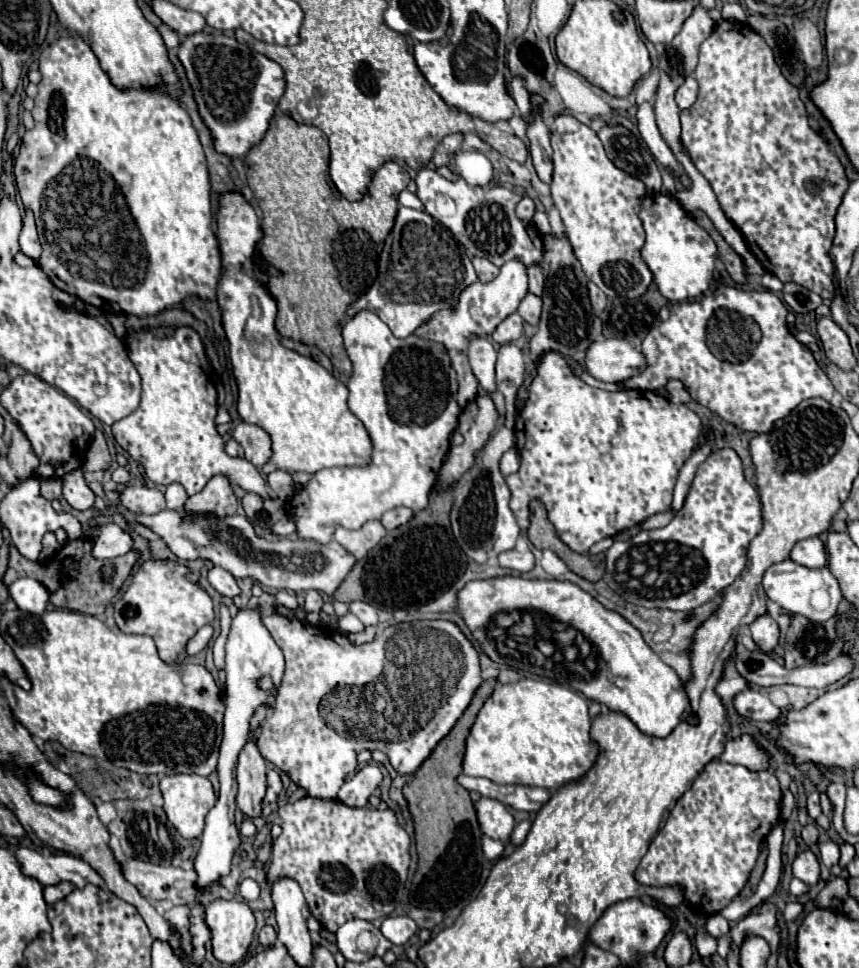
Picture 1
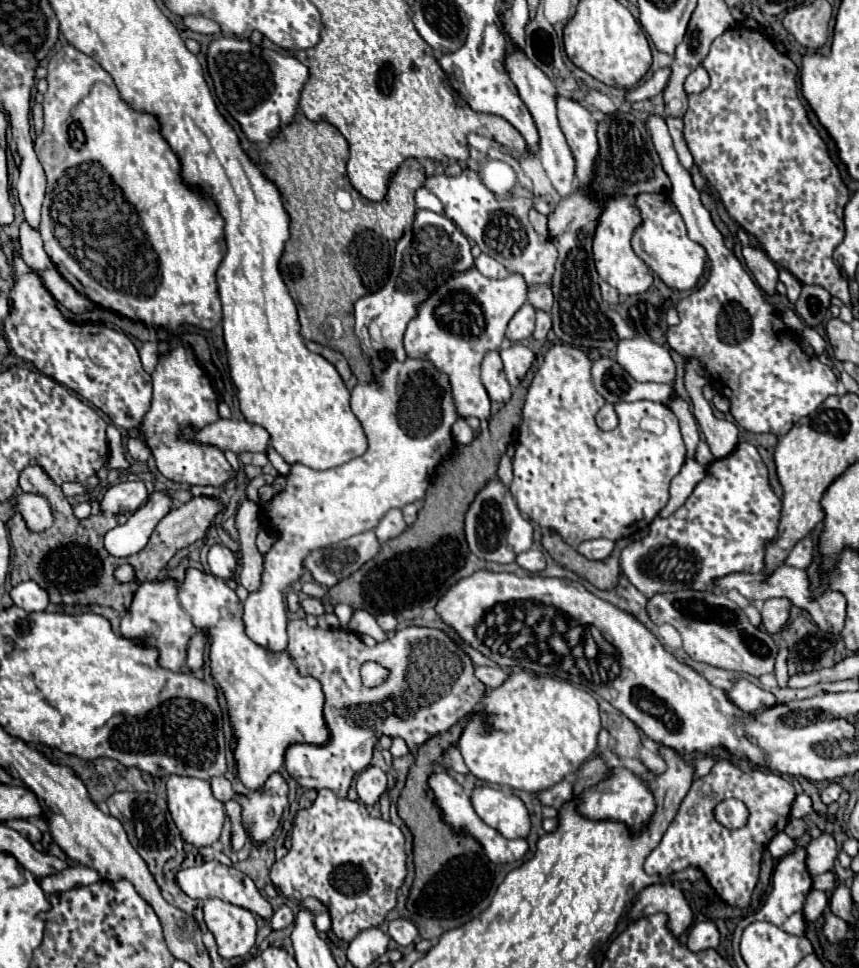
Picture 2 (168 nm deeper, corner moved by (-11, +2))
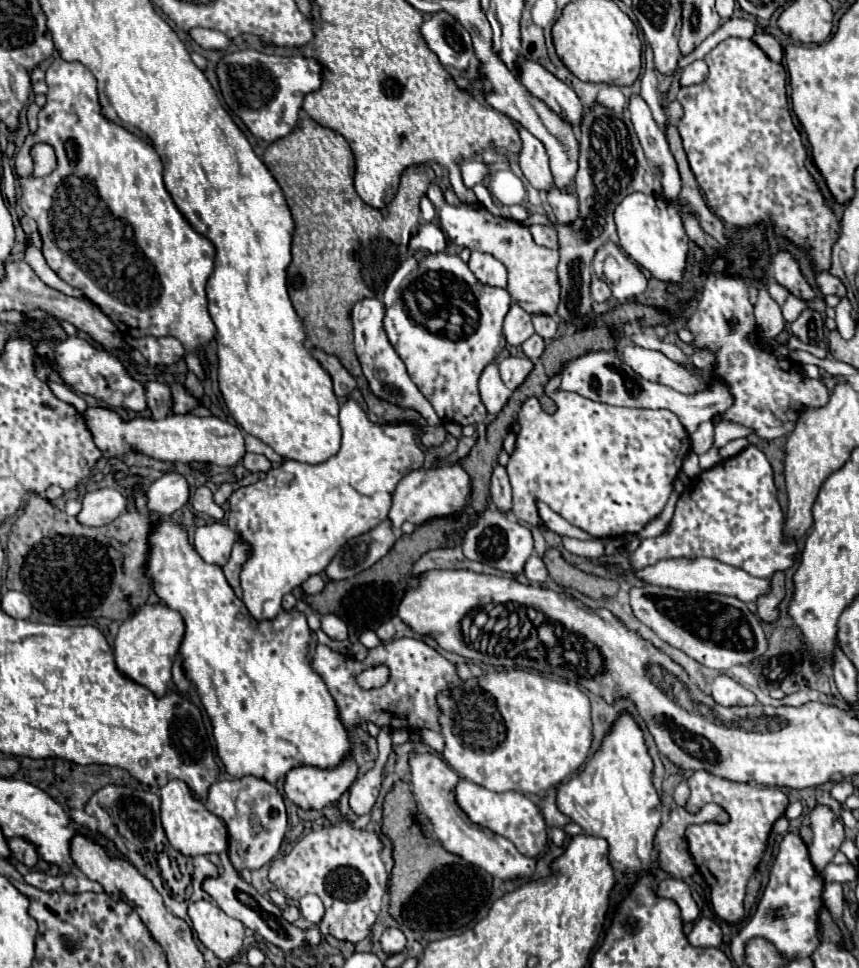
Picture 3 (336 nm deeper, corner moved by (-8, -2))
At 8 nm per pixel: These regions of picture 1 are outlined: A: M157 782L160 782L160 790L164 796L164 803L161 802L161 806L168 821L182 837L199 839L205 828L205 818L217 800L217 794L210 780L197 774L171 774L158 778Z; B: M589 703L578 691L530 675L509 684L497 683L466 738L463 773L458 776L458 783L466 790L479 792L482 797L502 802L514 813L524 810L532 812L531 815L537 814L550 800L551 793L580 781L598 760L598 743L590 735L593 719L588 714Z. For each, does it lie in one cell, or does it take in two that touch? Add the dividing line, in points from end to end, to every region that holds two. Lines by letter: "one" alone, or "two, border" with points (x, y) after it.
A: one
B: two, border (462, 773), (486, 777), (500, 784), (546, 787), (551, 792)

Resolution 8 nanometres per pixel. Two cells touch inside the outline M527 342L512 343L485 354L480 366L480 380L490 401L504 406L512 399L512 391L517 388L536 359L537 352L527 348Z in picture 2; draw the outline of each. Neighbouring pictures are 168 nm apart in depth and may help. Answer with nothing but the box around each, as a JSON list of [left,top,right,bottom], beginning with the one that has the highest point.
[[498,342,537,389],[480,351,513,406]]

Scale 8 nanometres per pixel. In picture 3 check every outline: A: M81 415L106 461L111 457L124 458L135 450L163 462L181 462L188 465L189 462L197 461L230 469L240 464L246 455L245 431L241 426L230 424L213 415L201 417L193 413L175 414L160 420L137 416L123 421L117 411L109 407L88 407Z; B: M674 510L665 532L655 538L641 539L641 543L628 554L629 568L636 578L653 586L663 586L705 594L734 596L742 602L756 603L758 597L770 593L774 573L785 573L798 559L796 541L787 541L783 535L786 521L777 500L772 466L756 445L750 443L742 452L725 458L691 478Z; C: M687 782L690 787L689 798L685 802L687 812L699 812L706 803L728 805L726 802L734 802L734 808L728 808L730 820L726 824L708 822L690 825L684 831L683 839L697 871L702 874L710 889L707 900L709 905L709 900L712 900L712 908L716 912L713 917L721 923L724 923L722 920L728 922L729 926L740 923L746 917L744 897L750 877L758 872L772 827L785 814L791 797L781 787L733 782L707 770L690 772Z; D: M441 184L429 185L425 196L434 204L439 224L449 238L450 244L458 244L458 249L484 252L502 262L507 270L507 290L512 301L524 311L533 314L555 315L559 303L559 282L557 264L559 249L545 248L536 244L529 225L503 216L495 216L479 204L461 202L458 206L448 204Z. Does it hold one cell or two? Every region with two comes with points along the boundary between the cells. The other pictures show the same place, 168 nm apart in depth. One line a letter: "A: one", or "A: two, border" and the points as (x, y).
A: one
B: two, border (634, 572), (661, 559), (693, 559), (703, 556), (734, 565), (754, 576), (770, 578)
C: one
D: one

